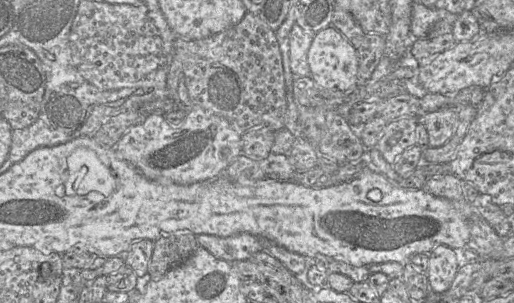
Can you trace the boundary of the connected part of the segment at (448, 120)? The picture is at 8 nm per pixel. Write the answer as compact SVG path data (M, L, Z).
M444 107L427 112L417 120L423 123L427 129L430 147L442 146L456 134L456 107Z

